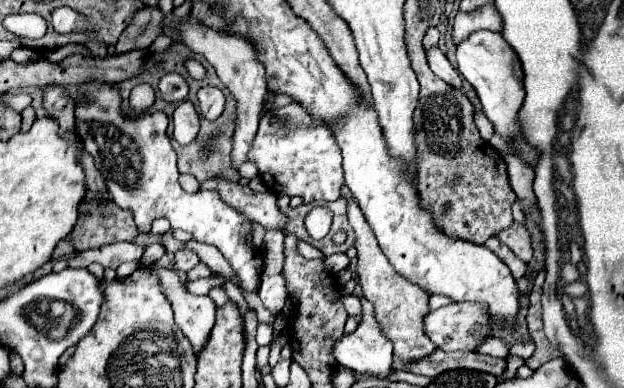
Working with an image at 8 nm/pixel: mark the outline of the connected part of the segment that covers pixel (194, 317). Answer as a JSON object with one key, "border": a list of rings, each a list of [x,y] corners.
{"border":[[[146,264],[152,268],[160,280],[166,298],[172,302],[176,326],[186,334],[192,342],[194,352],[206,344],[216,319],[216,304],[210,296],[194,296],[186,290],[186,284],[180,282],[178,272],[172,268],[164,268],[160,264]]]}

